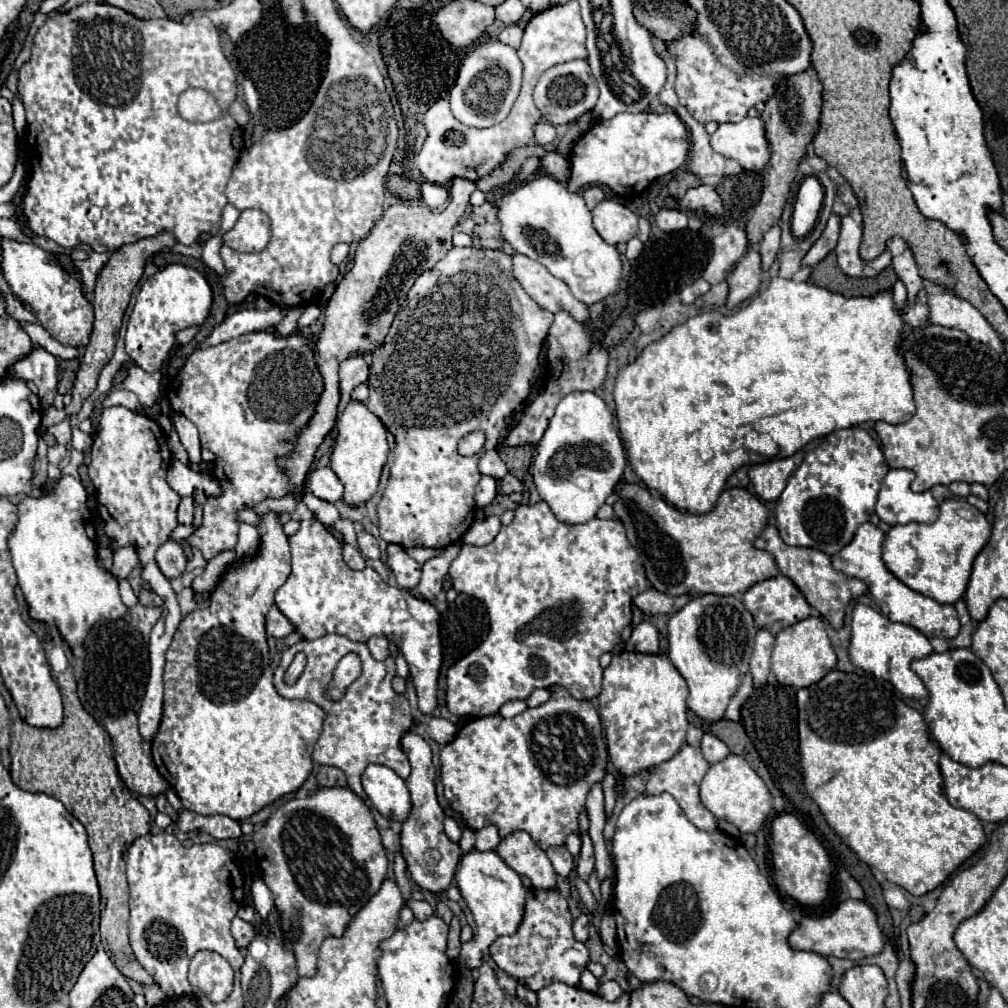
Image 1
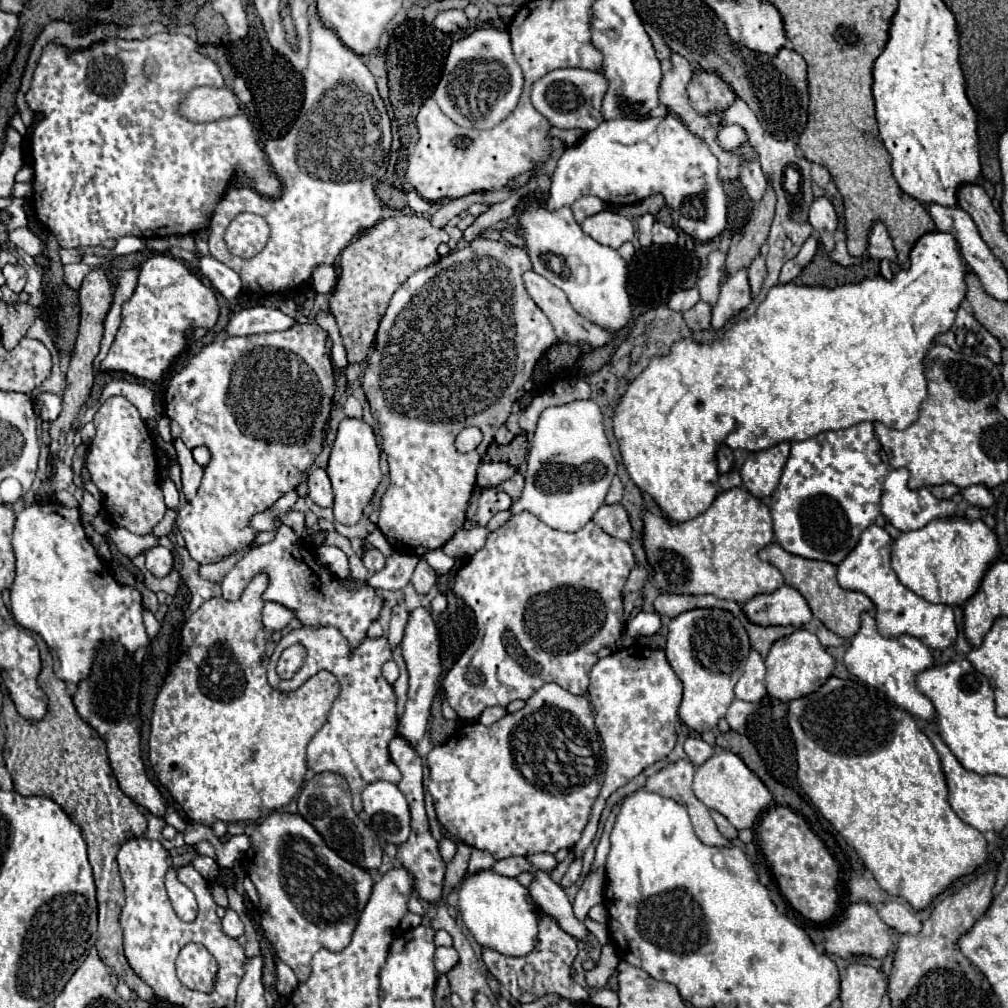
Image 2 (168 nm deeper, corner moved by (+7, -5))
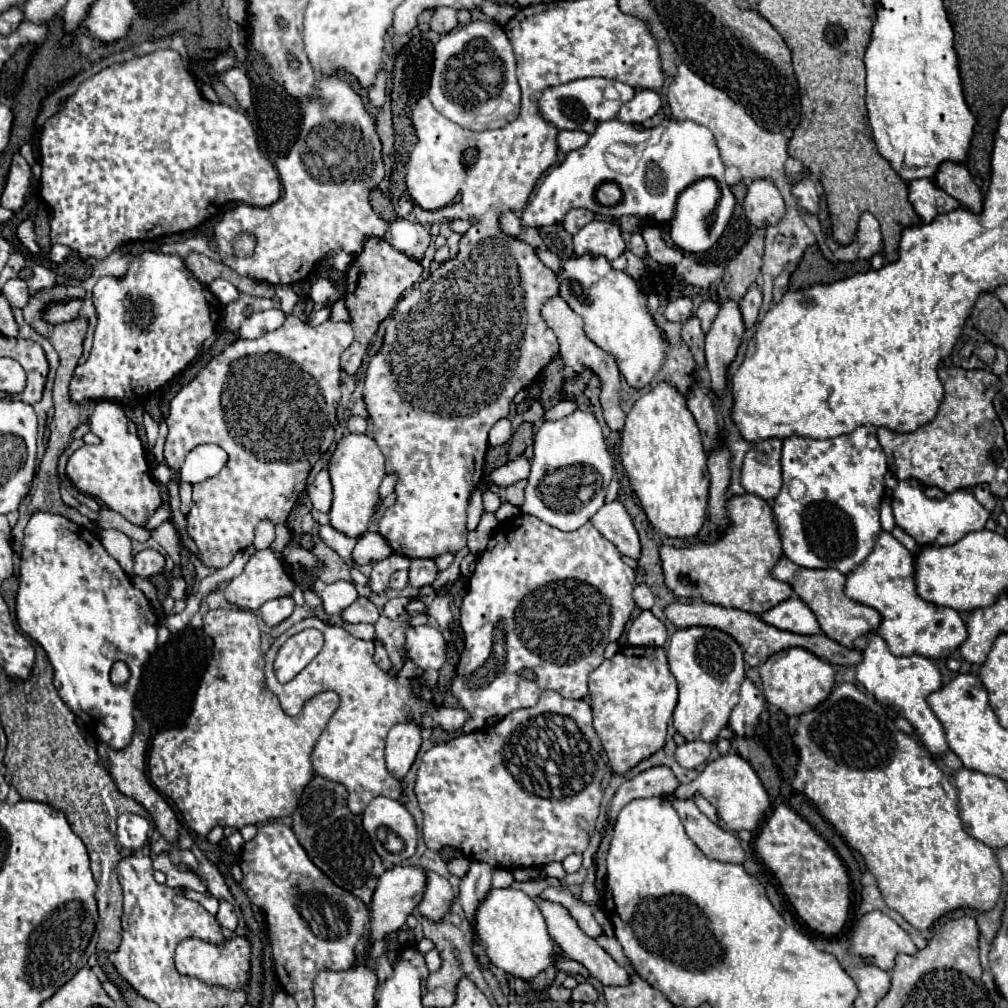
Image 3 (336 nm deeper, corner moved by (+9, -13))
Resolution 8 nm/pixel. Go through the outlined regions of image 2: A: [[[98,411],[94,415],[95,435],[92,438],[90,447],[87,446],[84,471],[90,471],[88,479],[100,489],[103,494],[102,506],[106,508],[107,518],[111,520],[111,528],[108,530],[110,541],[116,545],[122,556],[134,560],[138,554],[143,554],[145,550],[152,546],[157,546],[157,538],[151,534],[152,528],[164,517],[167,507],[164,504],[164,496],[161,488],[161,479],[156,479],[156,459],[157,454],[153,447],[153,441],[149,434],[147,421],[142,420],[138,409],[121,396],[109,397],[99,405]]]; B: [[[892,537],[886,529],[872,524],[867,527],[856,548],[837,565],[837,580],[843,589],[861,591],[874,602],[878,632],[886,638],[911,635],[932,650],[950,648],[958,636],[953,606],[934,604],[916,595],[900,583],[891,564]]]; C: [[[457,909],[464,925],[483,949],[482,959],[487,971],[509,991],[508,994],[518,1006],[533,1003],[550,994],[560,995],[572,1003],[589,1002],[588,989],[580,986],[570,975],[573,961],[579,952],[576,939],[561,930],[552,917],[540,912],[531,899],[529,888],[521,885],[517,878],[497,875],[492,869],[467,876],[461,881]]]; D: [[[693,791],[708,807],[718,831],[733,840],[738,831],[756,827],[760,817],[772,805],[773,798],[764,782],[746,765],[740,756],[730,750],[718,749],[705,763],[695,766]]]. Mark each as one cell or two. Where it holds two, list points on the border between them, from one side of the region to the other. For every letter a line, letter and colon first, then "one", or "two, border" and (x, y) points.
A: two, border (112, 525), (123, 526), (136, 534), (150, 534)
B: one
C: two, border (539, 911), (537, 942), (527, 954), (507, 956), (485, 946), (482, 948)
D: two, border (711, 810), (717, 810), (738, 830)

